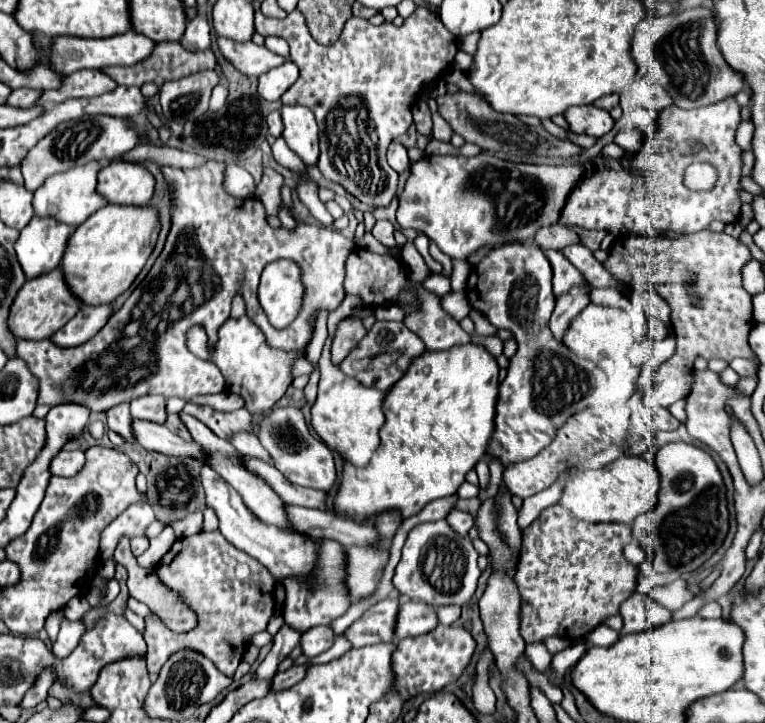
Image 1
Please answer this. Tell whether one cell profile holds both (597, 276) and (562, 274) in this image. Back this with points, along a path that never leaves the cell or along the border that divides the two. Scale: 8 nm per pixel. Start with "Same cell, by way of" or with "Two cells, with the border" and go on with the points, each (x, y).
Two cells, with the border (563, 250), (565, 257), (568, 257), (571, 263), (574, 263), (575, 267), (583, 273), (585, 279), (591, 284), (591, 288)

